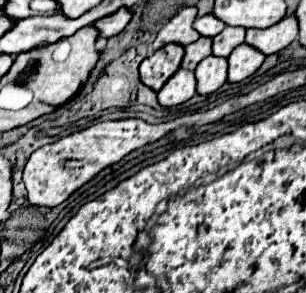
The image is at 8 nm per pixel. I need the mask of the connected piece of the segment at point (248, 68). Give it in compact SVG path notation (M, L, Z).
M242 42L234 52L228 56L228 82L242 82L250 74L254 74L266 56L258 52L256 48L250 48L246 42Z

